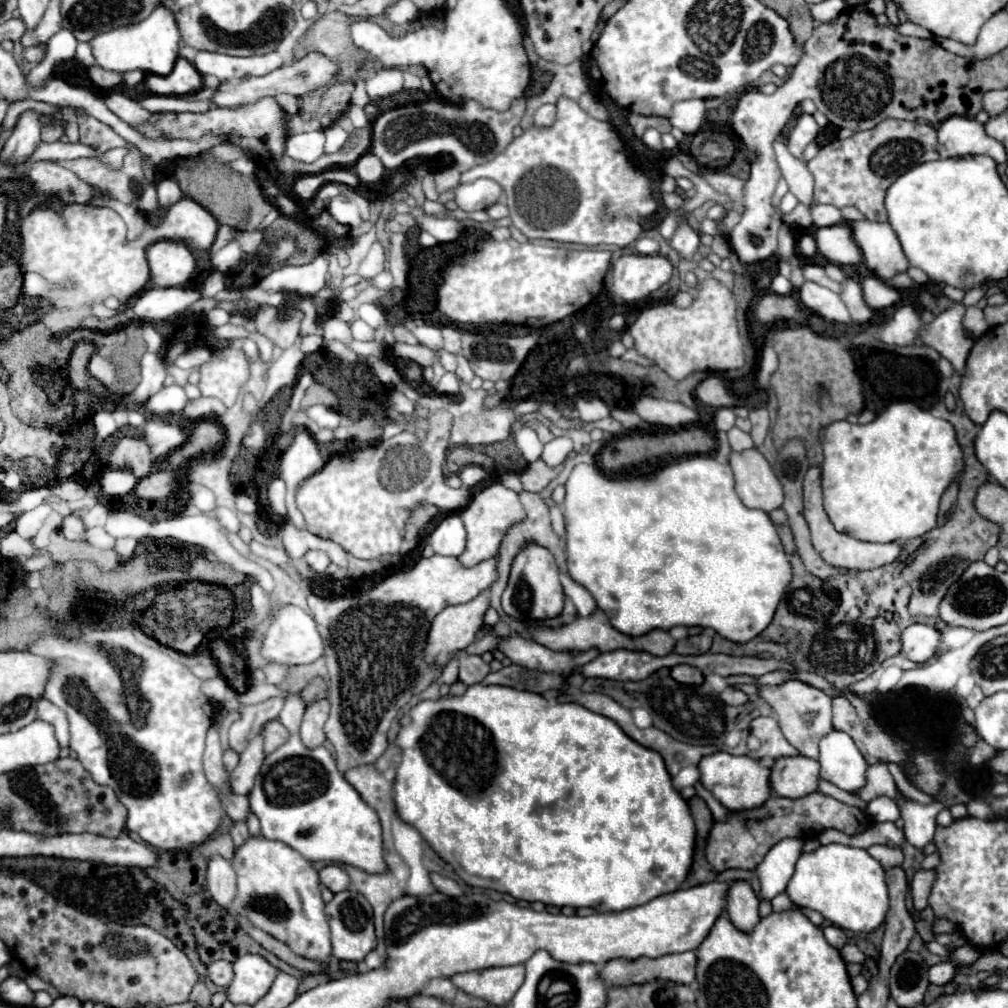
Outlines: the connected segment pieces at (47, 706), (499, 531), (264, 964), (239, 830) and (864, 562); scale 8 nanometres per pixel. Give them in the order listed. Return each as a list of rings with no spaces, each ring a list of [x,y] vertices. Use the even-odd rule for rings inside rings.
[[[39,699],[37,701],[37,717],[51,723],[55,727],[57,739],[61,747],[69,745],[69,721],[67,721],[67,713],[63,713],[59,707],[51,705],[51,701],[47,699]]]
[[[491,483],[489,487],[473,493],[469,505],[461,511],[461,519],[467,529],[467,545],[465,545],[465,551],[457,557],[457,561],[463,567],[475,567],[477,563],[497,555],[505,531],[513,523],[519,523],[525,519],[525,509],[523,509],[519,495],[515,491],[503,487],[501,483]]]
[[[243,955],[233,961],[233,981],[227,987],[227,999],[233,1005],[255,1005],[273,985],[279,969],[259,955]]]
[[[237,821],[237,823],[233,823],[233,827],[231,827],[231,837],[233,837],[233,841],[235,841],[235,845],[237,845],[237,847],[239,847],[239,845],[243,845],[243,843],[245,843],[245,839],[249,837],[247,823],[245,823],[245,821]]]
[[[811,467],[805,475],[803,481],[803,517],[809,525],[811,531],[811,541],[815,545],[815,551],[823,557],[823,561],[827,561],[829,565],[837,567],[837,569],[855,569],[855,571],[863,571],[863,569],[877,569],[883,567],[887,563],[893,563],[897,559],[897,555],[901,553],[901,547],[897,543],[865,543],[859,539],[853,539],[845,533],[835,531],[835,527],[831,525],[825,509],[823,509],[823,495],[821,495],[821,469],[819,467]]]

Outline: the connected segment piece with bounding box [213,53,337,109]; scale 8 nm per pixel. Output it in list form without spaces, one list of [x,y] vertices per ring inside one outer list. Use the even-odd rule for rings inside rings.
[[[307,53],[299,61],[293,61],[291,65],[279,67],[279,69],[275,69],[273,73],[269,73],[265,77],[247,77],[239,85],[223,83],[219,87],[219,91],[215,93],[215,97],[213,97],[213,103],[215,103],[215,107],[229,107],[229,109],[233,107],[235,109],[235,107],[241,107],[241,105],[255,103],[255,101],[259,101],[263,97],[273,97],[275,93],[291,93],[295,97],[301,97],[301,95],[305,95],[305,93],[309,93],[309,91],[313,91],[317,87],[329,85],[333,81],[335,71],[337,71],[337,65],[331,59],[327,59],[327,57],[319,55],[319,53]]]

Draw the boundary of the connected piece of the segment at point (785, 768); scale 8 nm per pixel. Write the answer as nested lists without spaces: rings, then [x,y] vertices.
[[[803,755],[779,757],[771,767],[769,789],[777,797],[799,799],[817,791],[817,781],[819,763],[815,759]]]

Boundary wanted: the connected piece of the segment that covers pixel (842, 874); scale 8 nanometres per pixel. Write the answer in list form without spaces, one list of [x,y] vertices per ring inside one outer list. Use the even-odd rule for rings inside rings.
[[[821,845],[811,853],[801,853],[795,873],[785,893],[799,905],[821,913],[827,921],[855,933],[871,933],[885,923],[889,911],[889,895],[885,885],[885,869],[865,849],[849,845]]]

